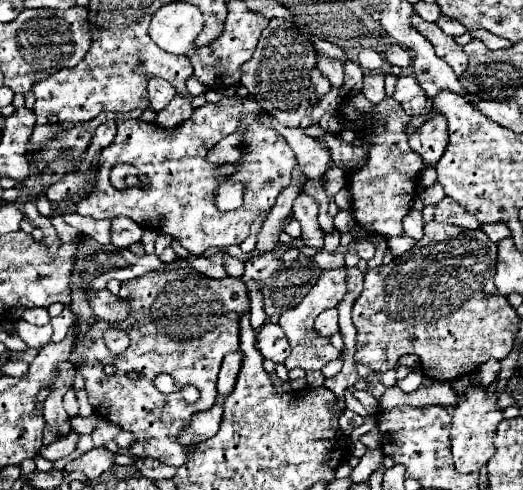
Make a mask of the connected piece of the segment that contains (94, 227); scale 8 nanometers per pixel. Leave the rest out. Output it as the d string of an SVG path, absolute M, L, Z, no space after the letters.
M67 212L63 214L63 220L69 226L79 228L83 234L91 236L93 240L97 240L99 244L109 244L109 224L111 220L93 220L87 216L81 216L77 212Z

